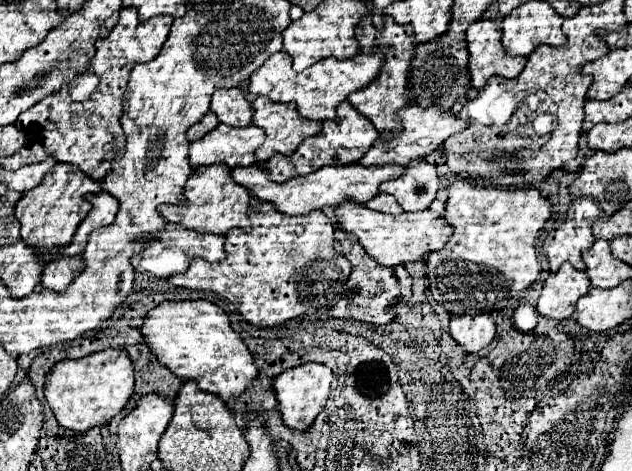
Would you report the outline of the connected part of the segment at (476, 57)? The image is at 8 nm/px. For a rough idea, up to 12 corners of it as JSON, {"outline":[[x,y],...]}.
{"outline":[[495,19],[467,29],[471,85],[517,77],[527,57],[503,51]]}

